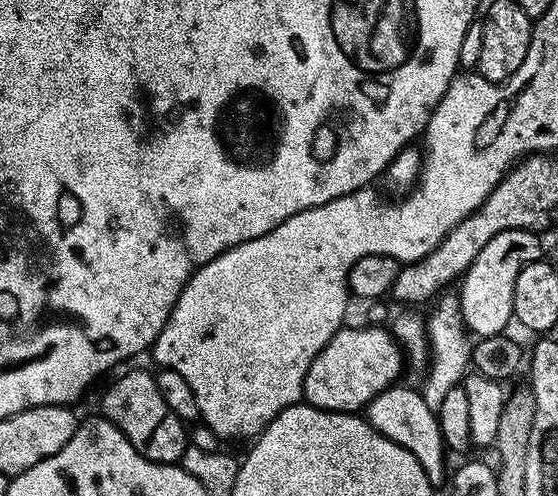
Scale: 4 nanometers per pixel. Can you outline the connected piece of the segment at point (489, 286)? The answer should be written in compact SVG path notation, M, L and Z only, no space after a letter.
M511 229L502 231L478 251L478 259L463 274L459 282L460 302L458 308L464 317L465 326L477 338L492 337L496 333L507 330L508 321L512 317L512 300L514 299L514 283L522 271L532 261L541 260L540 241L531 229Z

